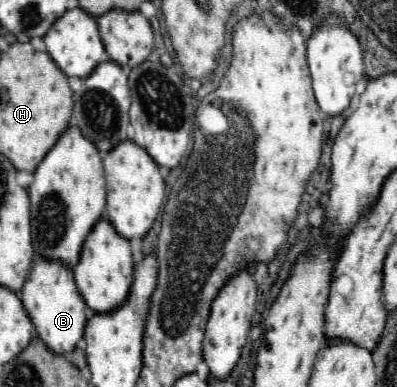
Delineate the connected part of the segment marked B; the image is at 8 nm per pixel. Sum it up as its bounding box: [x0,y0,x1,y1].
[21,255,90,355]

